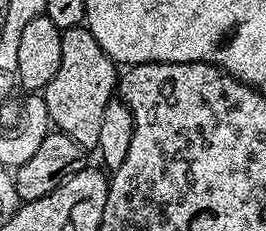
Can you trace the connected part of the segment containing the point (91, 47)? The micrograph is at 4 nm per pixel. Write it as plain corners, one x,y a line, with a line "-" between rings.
85,26
62,29
61,66
41,92
47,107
48,121
58,131
73,138
77,146
85,150
98,149
101,117
105,115
105,106
116,92
117,65
107,57
105,50
101,50
97,38
93,38
93,34

